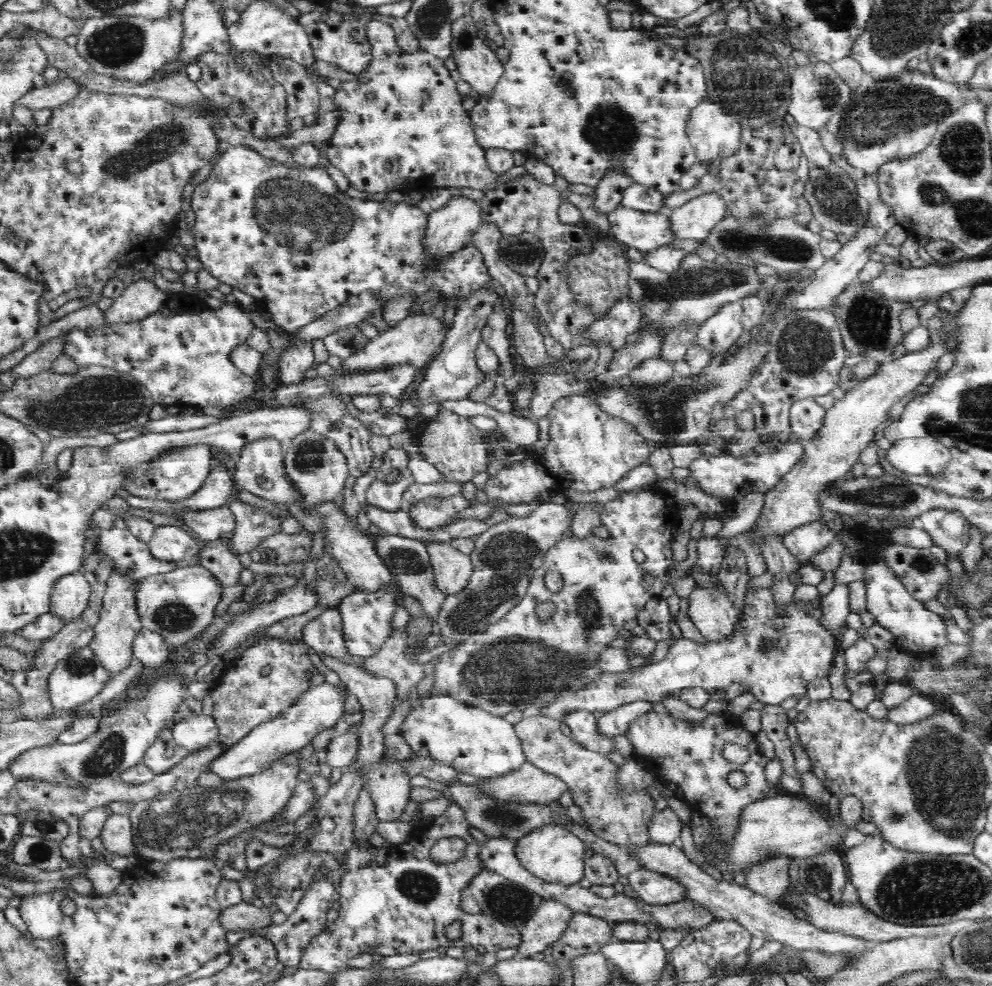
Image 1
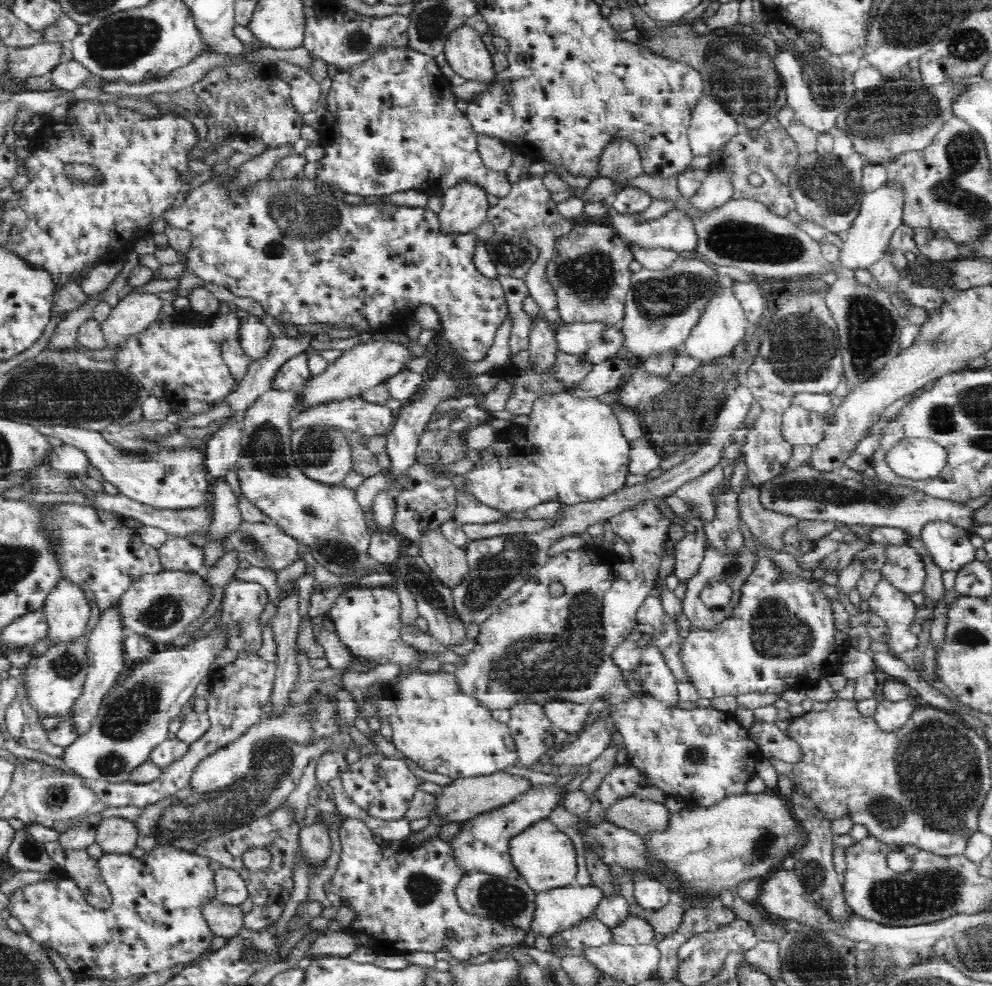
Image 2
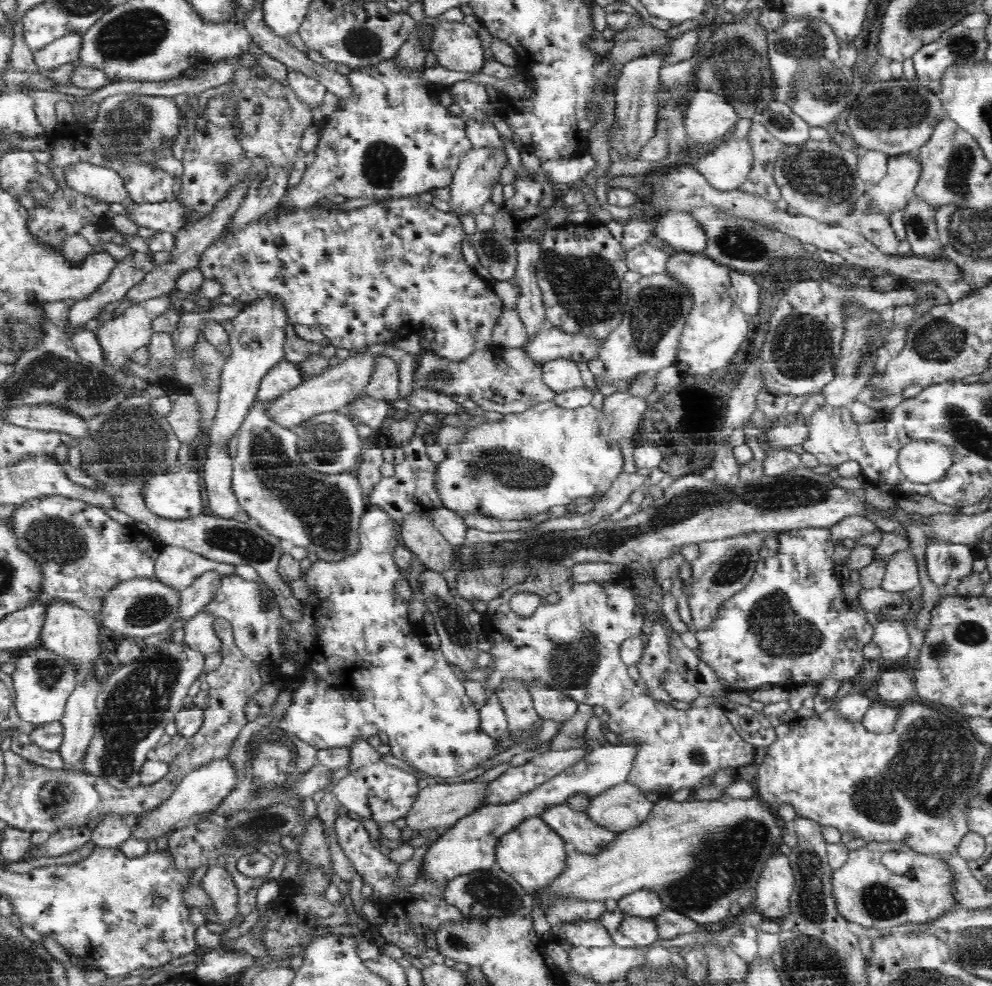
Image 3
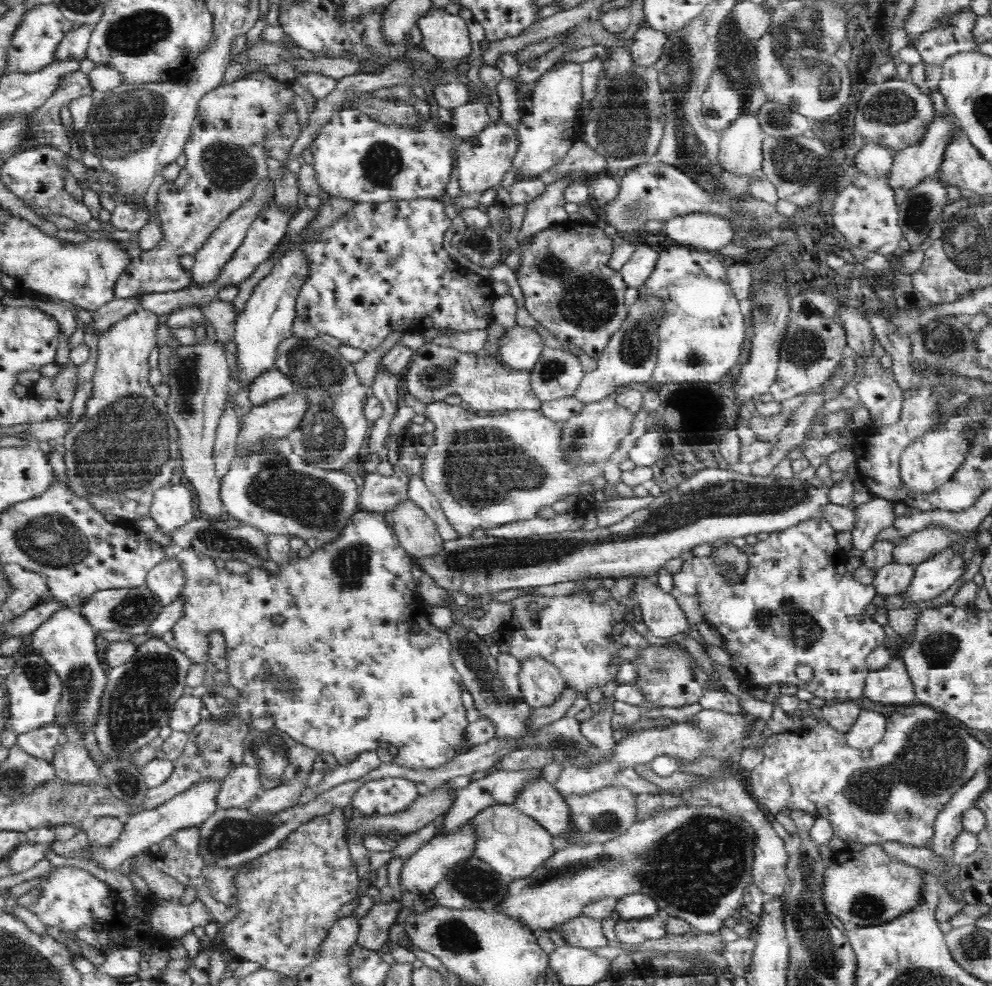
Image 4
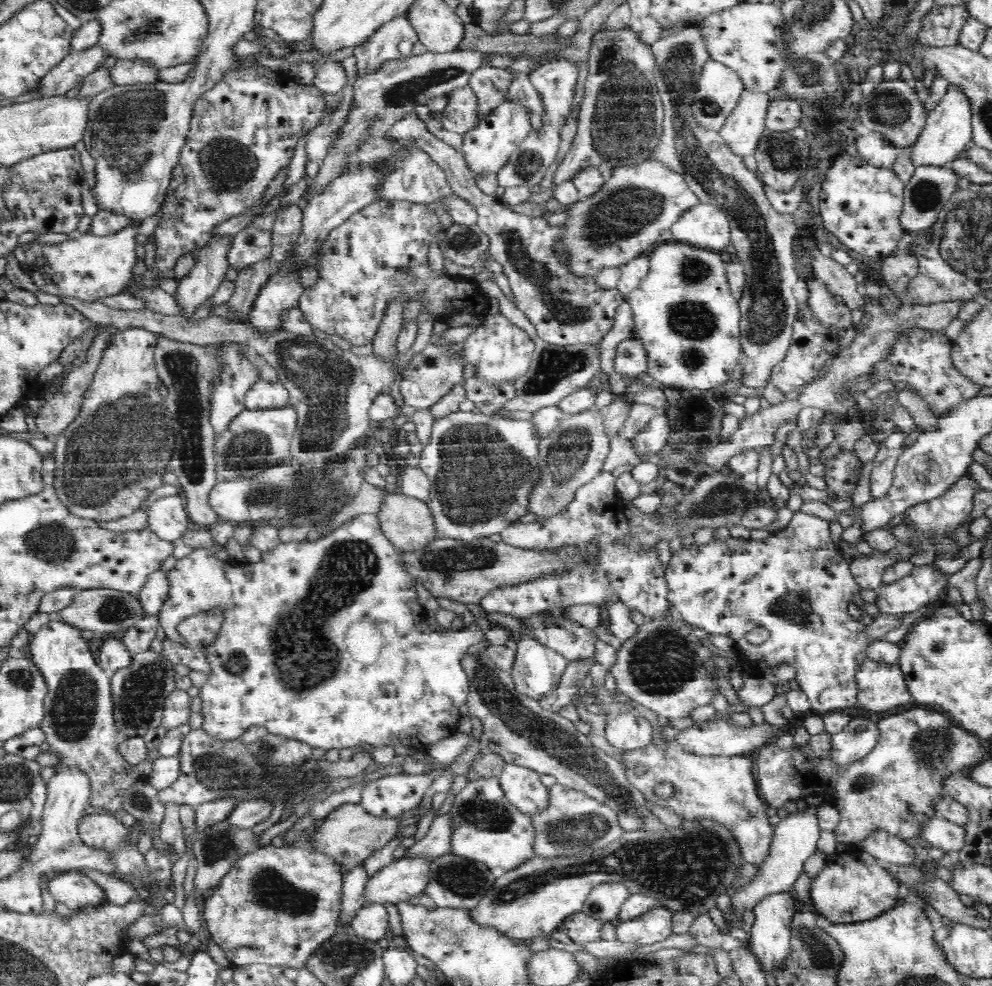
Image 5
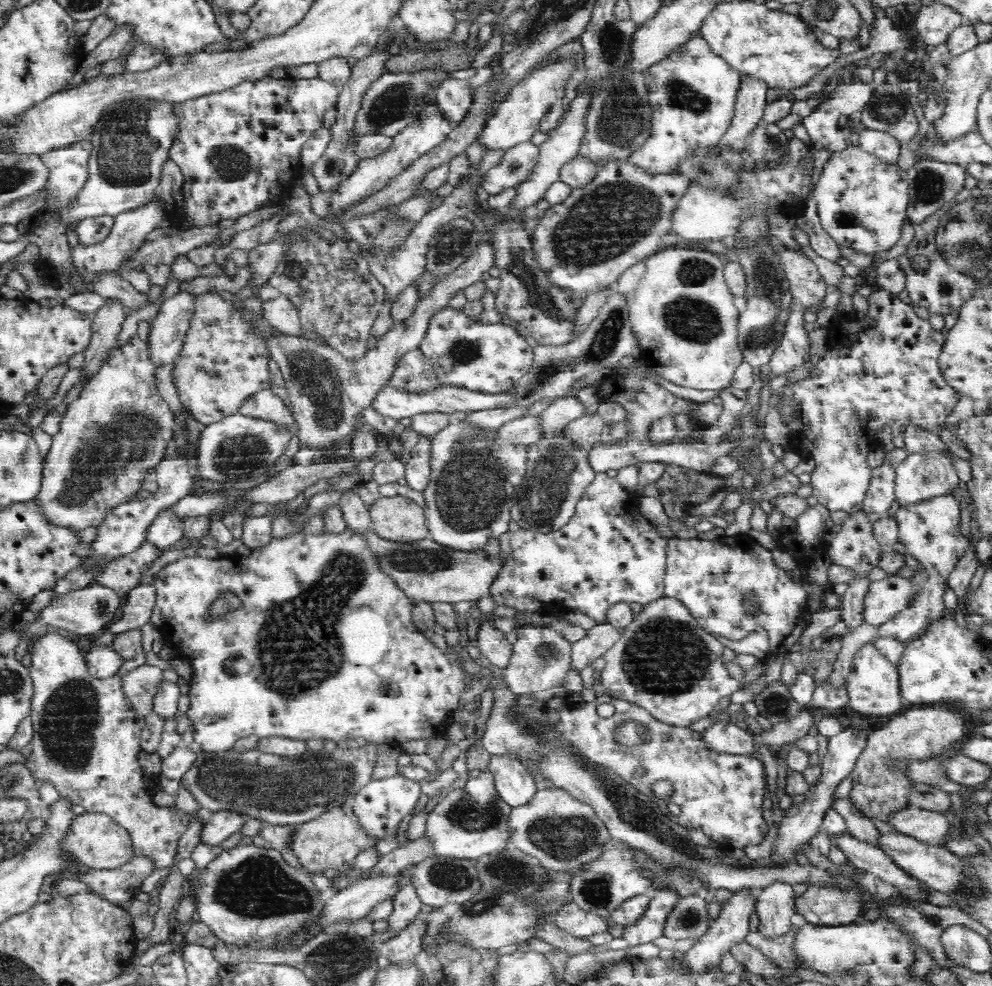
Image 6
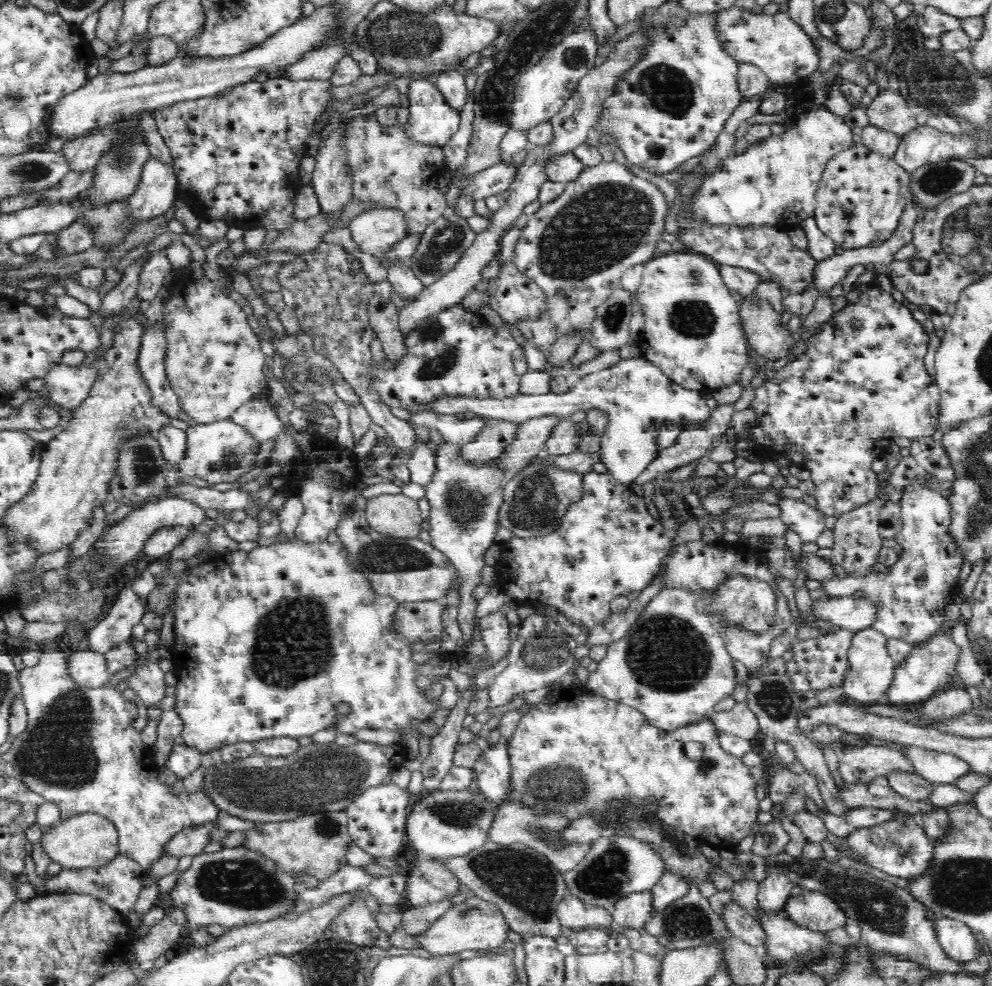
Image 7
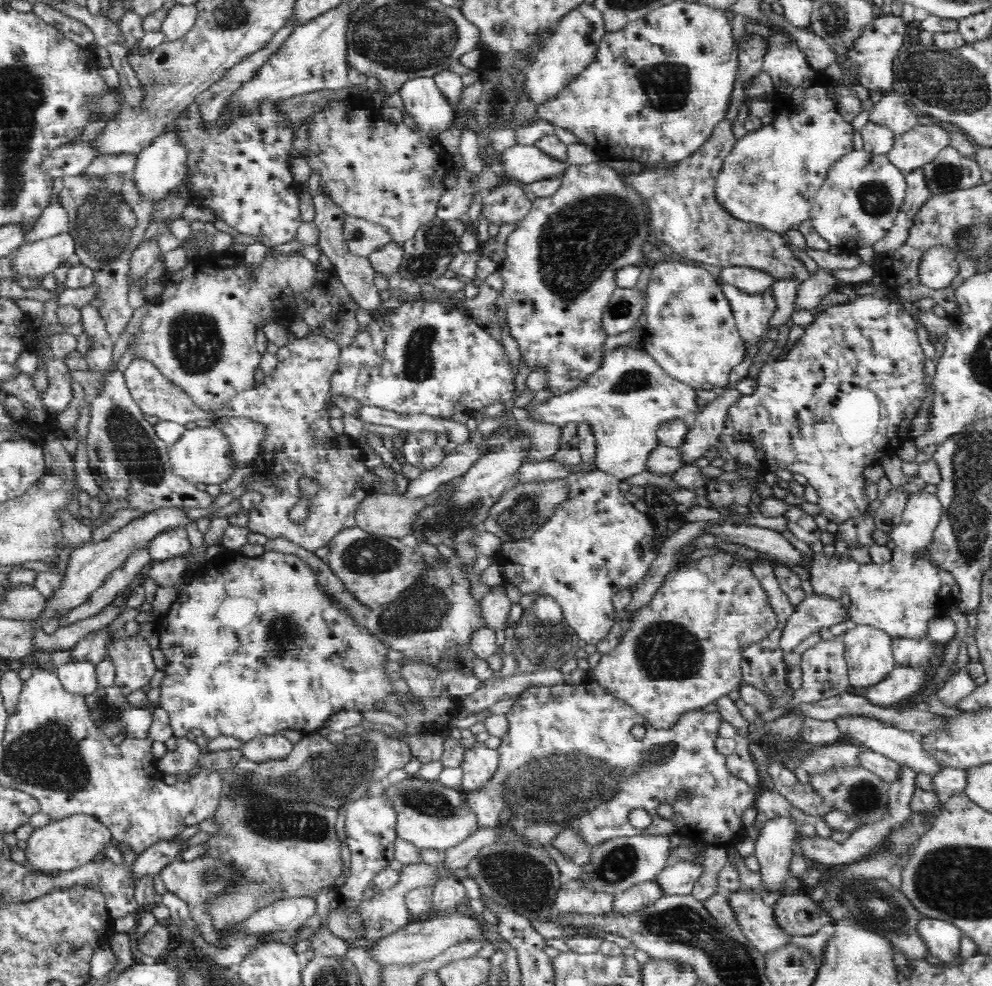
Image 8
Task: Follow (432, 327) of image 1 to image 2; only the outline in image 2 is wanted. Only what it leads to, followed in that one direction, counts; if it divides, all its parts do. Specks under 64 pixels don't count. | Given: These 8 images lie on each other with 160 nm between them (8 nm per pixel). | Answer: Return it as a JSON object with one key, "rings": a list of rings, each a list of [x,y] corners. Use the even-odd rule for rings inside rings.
{"rings":[[[390,338],[366,342],[354,346],[351,350],[344,350],[342,356],[333,364],[329,364],[322,374],[312,376],[308,380],[304,390],[300,391],[302,402],[296,406],[295,412],[318,403],[358,397],[372,386],[408,369],[414,358],[414,352],[406,344],[394,342]]]}

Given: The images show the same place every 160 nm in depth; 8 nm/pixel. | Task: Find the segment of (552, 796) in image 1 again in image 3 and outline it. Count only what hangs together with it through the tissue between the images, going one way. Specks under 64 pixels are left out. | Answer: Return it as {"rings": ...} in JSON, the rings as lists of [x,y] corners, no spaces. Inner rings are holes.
{"rings":[[[468,780],[468,782],[460,782],[460,784],[431,783],[419,791],[413,808],[405,817],[406,824],[415,834],[423,830],[448,829],[478,808],[484,807],[487,804],[488,792],[489,783],[484,780],[482,782]]]}

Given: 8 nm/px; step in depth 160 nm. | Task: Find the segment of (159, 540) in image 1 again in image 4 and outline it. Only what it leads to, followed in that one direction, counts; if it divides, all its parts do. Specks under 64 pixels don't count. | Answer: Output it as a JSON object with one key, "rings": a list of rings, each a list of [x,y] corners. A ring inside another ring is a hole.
{"rings":[[[178,557],[166,558],[159,563],[148,572],[146,585],[158,595],[163,605],[167,605],[180,597],[180,592],[186,586],[187,577]]]}

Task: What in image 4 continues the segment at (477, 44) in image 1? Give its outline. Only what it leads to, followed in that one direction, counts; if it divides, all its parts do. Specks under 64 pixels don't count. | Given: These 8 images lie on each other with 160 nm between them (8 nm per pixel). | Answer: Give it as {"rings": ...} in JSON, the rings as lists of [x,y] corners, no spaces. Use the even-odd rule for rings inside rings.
{"rings":[[[431,7],[417,21],[417,25],[422,36],[422,46],[444,64],[448,62],[460,65],[472,54],[468,26],[460,15]]]}

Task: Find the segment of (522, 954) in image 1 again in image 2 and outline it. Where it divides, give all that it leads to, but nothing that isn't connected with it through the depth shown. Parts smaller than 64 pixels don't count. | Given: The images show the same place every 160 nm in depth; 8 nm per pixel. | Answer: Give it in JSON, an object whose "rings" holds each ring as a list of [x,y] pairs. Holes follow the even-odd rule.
{"rings":[[[593,884],[586,887],[576,885],[574,887],[551,888],[538,891],[535,899],[534,916],[532,916],[529,930],[532,930],[532,934],[536,934],[536,937],[552,938],[558,932],[568,930],[574,924],[592,917],[596,906],[602,900],[602,896],[602,891]]]}

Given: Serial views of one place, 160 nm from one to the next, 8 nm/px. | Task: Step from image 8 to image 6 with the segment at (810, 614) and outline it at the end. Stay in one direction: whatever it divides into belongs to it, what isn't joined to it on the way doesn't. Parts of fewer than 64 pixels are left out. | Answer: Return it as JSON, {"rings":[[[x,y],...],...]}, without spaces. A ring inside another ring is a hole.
{"rings":[[[890,575],[869,584],[864,600],[864,622],[881,625],[912,606],[922,587],[912,577]]]}

